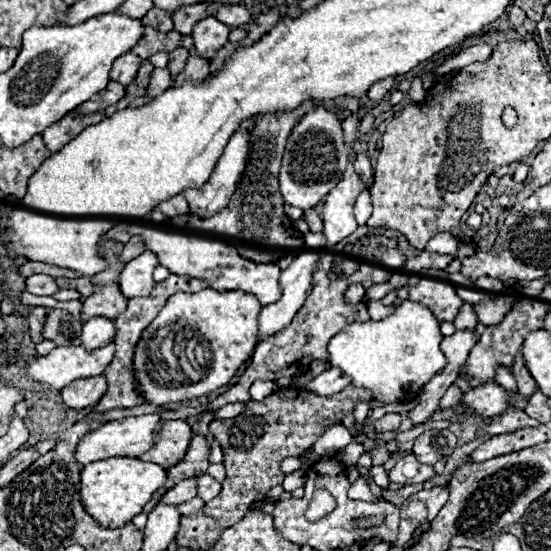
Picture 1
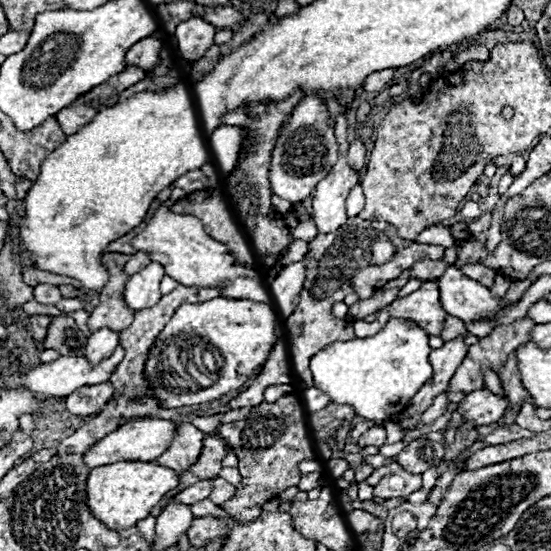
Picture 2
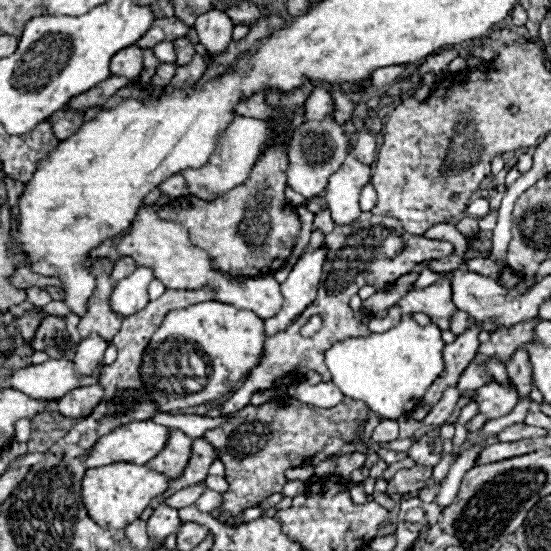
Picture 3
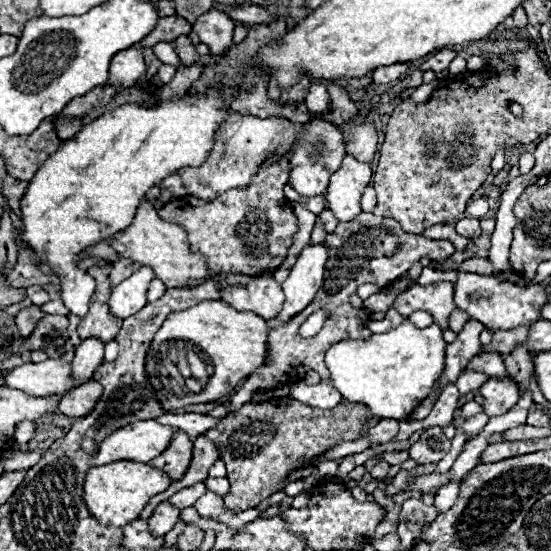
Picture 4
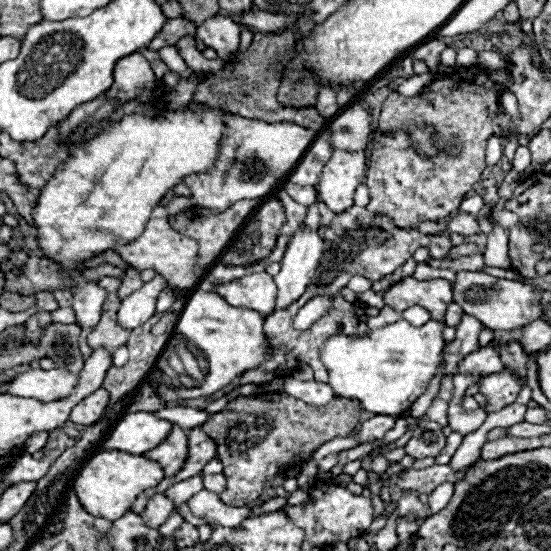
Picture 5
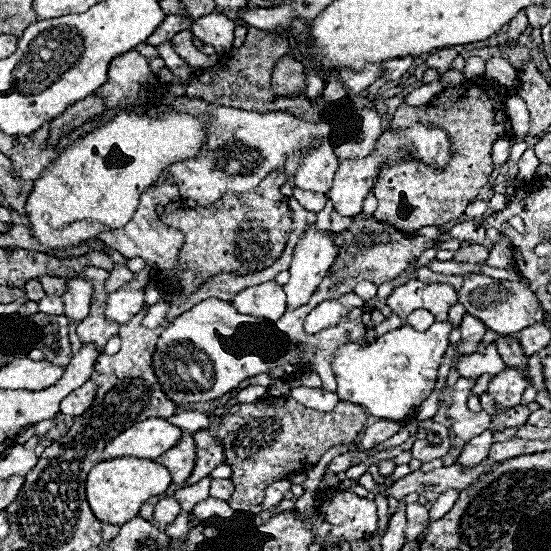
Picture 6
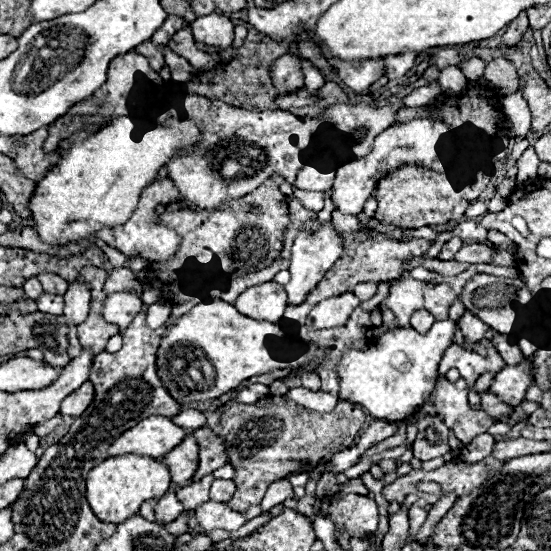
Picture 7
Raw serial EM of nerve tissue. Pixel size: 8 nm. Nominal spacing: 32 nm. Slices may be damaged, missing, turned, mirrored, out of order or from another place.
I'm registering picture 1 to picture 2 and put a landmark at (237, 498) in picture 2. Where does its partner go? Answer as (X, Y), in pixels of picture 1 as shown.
(224, 498)

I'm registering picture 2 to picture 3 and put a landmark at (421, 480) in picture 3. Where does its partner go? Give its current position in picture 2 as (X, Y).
(410, 484)

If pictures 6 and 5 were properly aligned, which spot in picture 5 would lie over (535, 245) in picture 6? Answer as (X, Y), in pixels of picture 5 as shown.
(532, 242)

